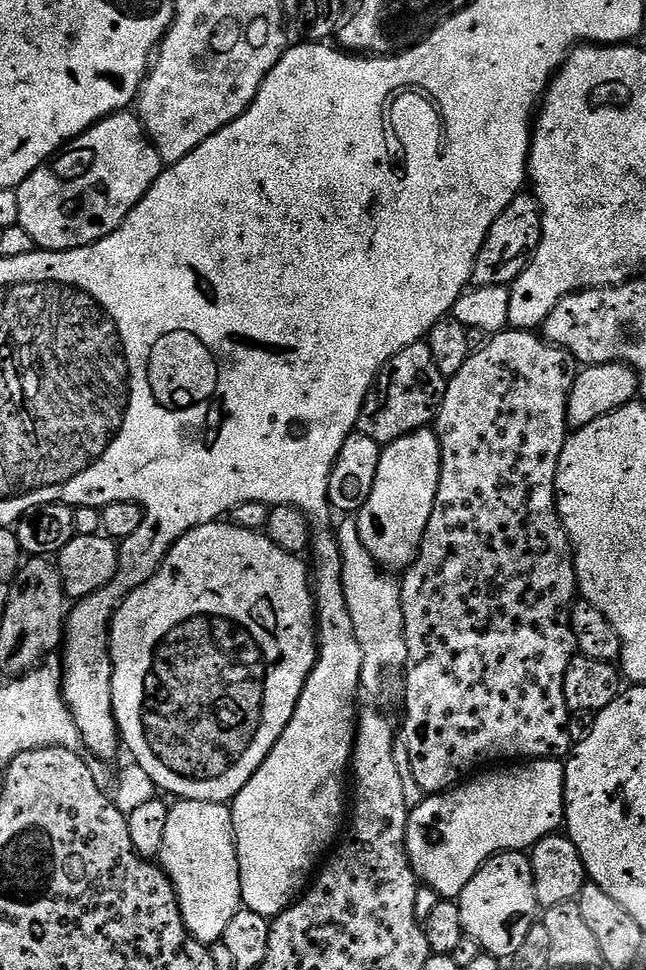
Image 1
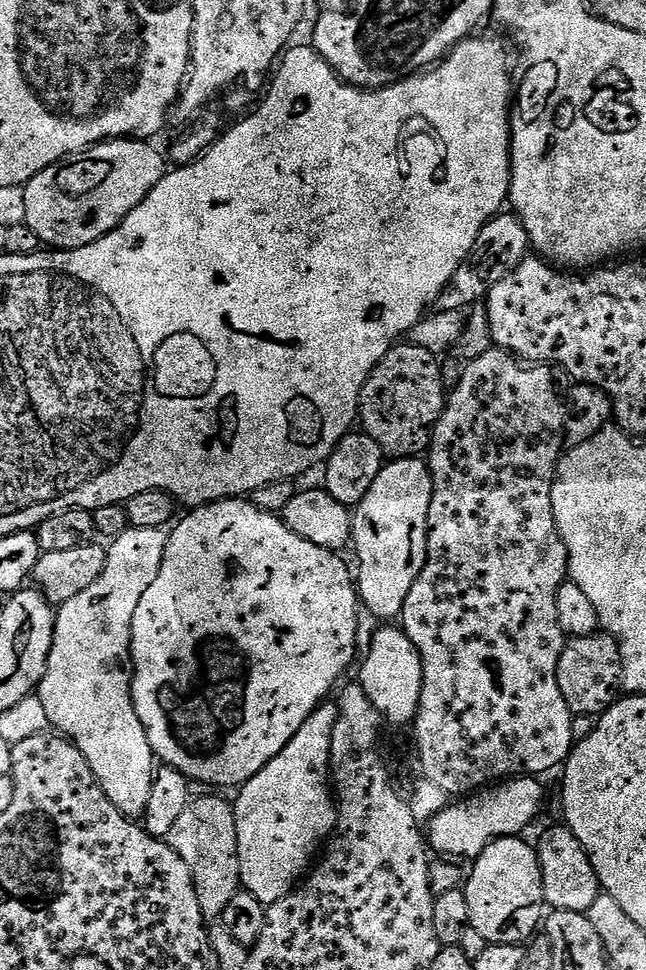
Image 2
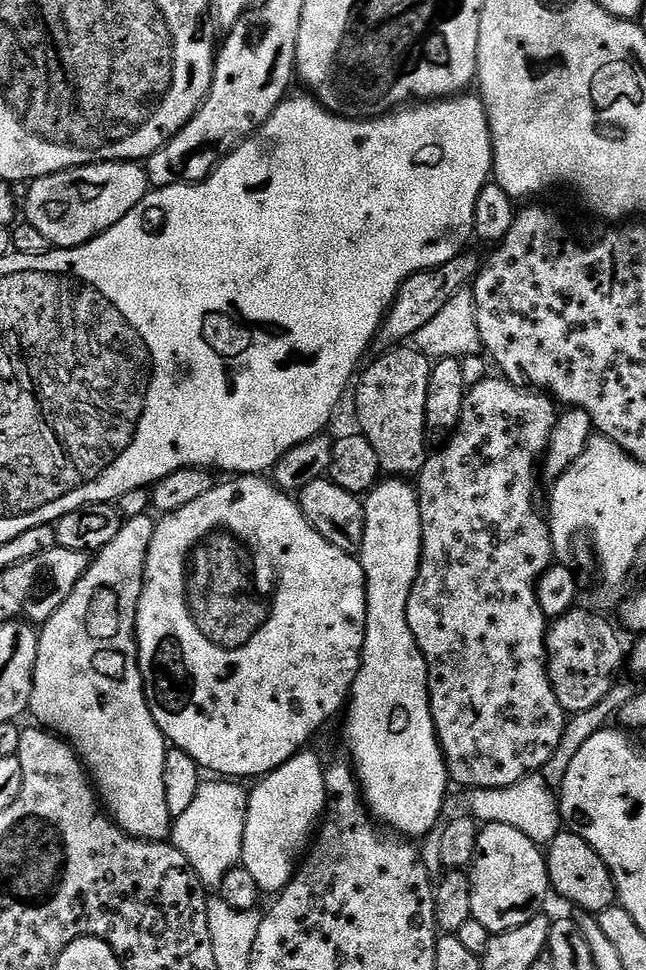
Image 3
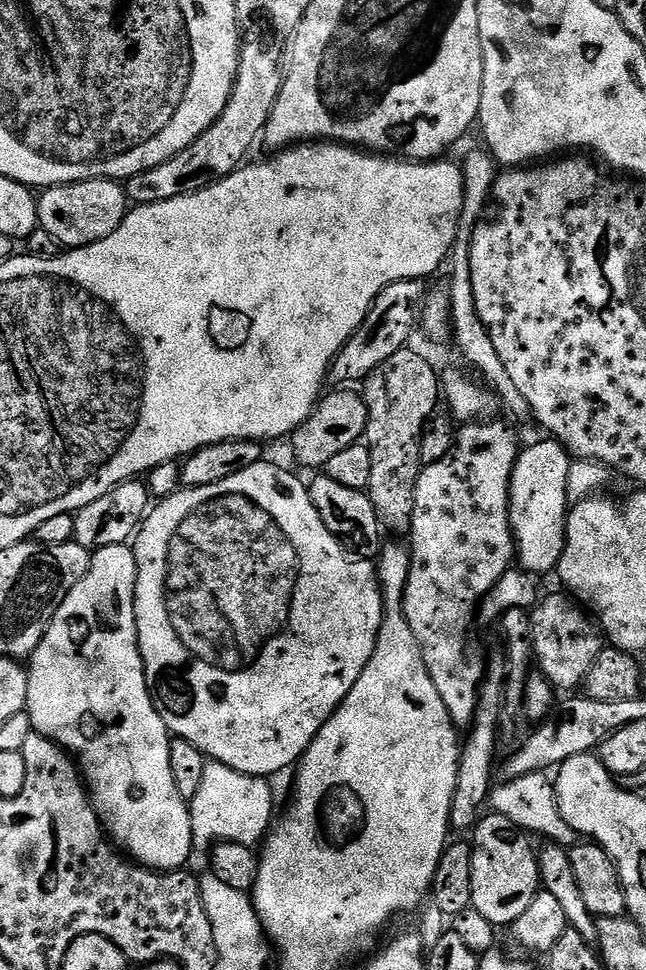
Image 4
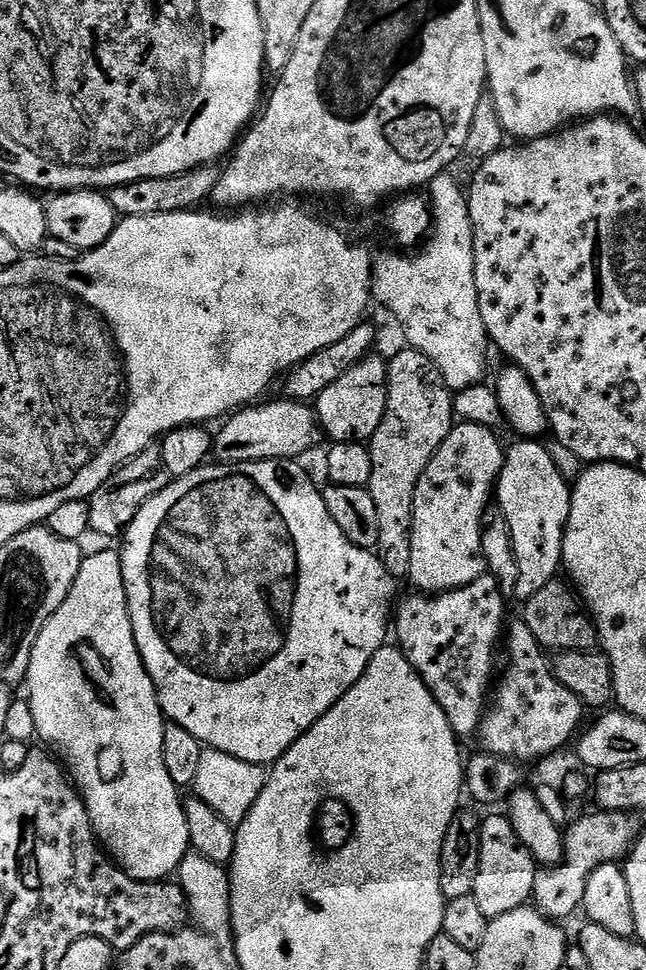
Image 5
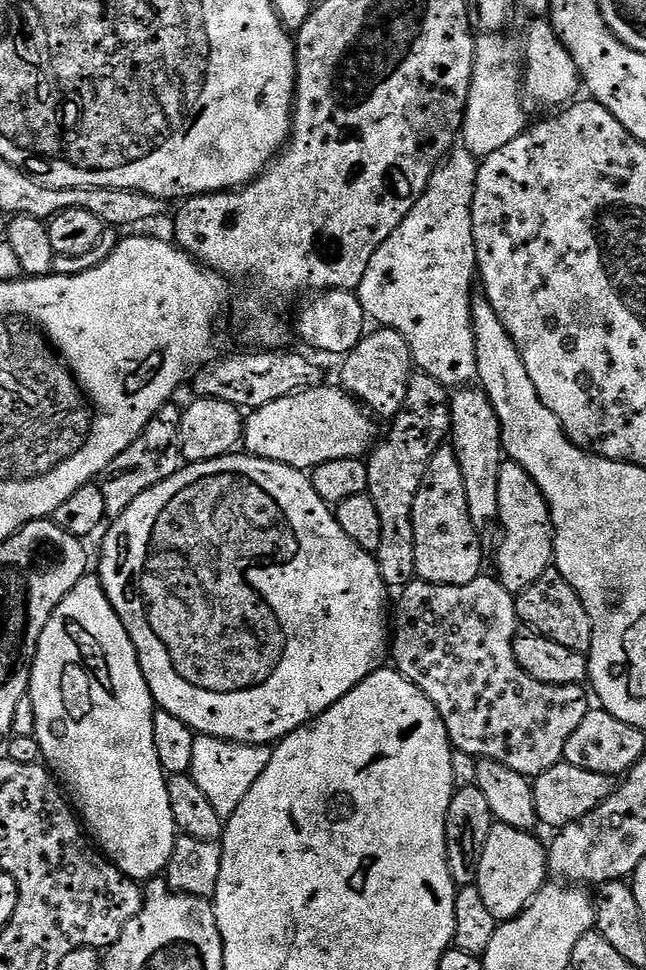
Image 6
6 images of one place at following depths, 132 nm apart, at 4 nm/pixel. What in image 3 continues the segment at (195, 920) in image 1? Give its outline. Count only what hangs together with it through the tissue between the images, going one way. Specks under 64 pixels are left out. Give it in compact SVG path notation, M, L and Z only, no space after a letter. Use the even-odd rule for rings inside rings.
M208 779L201 783L198 794L194 794L194 803L182 815L175 817L170 833L170 842L178 850L182 850L182 854L186 854L190 866L198 874L198 878L205 889L216 890L219 889L222 880L226 878L228 871L241 863L244 854L244 831L246 830L246 818L248 817L249 793L247 791L243 792L236 785L239 783L233 782L231 779Z

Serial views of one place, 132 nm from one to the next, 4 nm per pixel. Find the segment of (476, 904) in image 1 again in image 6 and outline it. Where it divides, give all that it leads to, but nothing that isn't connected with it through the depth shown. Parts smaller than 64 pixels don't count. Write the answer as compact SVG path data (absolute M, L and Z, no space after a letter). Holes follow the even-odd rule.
M496 822L490 830L490 838L486 838L475 885L482 890L482 899L497 922L512 920L523 912L549 879L548 853L545 845L540 845L534 837L531 831Z

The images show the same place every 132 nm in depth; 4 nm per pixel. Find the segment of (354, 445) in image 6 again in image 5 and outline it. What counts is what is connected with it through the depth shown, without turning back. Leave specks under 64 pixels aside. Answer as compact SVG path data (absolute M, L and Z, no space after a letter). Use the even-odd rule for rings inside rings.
M279 399L273 404L260 402L231 413L219 425L220 433L215 433L215 459L226 464L253 464L259 460L300 458L303 452L310 451L316 444L316 436L318 437L315 411L307 403Z

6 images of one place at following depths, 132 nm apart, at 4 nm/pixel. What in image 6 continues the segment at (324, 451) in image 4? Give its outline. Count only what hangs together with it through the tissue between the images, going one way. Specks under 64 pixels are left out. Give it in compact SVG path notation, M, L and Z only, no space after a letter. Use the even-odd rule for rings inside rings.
M380 326L375 330L377 332L369 331L365 334L358 346L354 346L354 350L350 350L348 355L343 357L341 364L344 365L340 368L339 383L344 391L355 396L369 413L377 417L395 418L406 402L408 381L414 375L412 351L406 338L402 338L402 334L398 334L393 328Z

